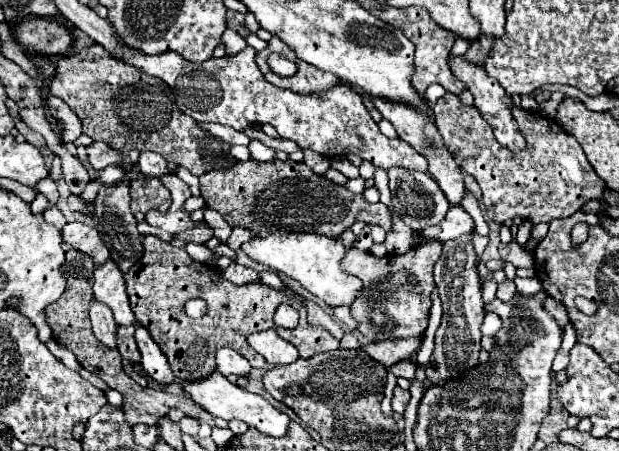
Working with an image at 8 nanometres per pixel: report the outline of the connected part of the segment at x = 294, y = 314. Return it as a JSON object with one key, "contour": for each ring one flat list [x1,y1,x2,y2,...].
{"contour":[[282,304,277,309,275,316,275,326,293,329,297,326,299,321,299,314,297,310,288,304]]}

